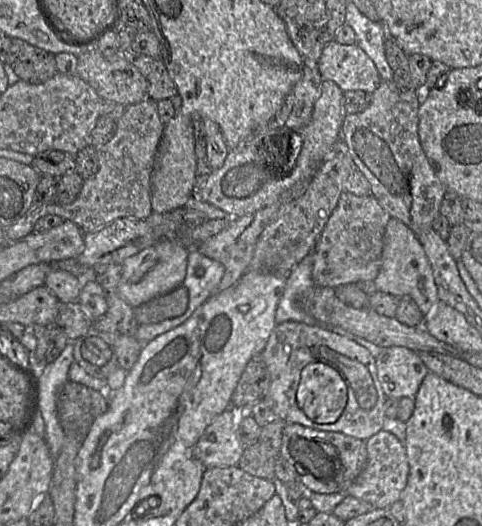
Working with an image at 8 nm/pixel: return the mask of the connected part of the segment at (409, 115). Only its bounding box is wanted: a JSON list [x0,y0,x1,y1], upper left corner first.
[341,81,448,236]

